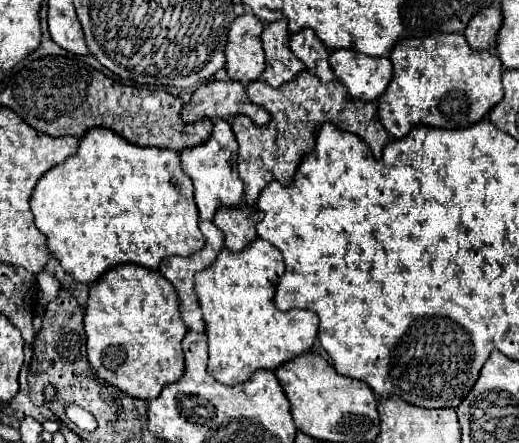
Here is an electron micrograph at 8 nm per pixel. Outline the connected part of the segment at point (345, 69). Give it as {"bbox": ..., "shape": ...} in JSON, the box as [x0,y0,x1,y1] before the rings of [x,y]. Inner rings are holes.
{"bbox":[328,49,392,101],"shape":[[[338,49],[330,53],[328,61],[354,99],[376,101],[392,79],[392,63],[386,57],[368,57],[352,49]]]}

